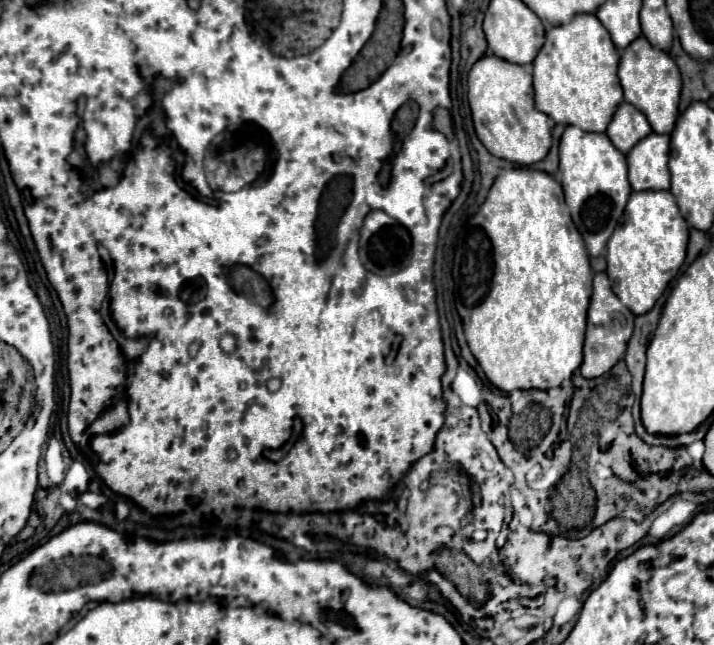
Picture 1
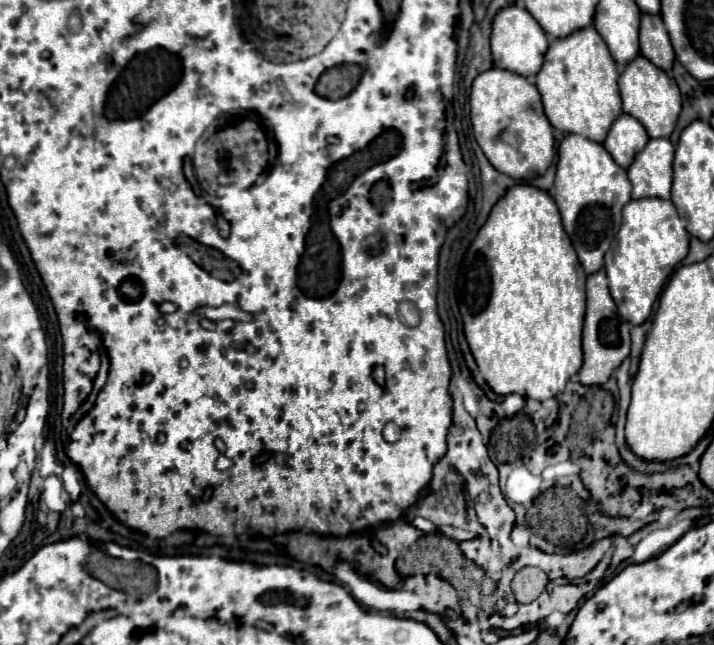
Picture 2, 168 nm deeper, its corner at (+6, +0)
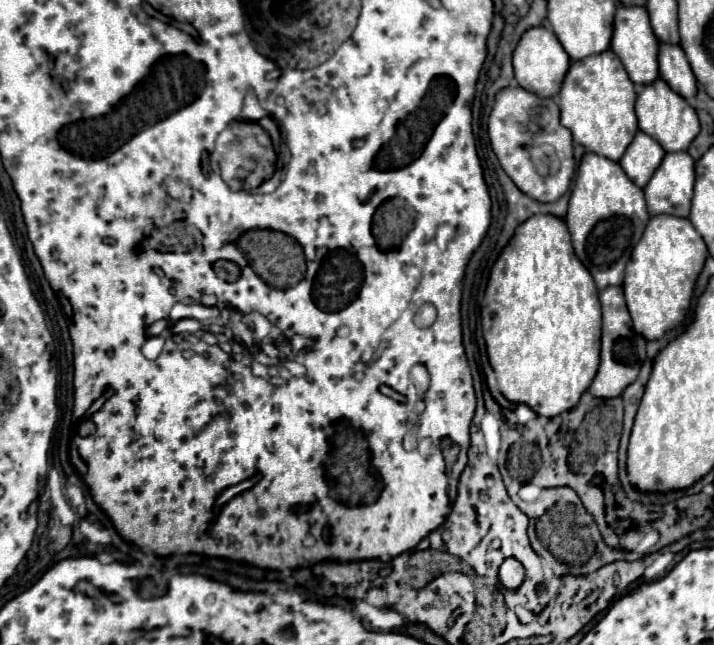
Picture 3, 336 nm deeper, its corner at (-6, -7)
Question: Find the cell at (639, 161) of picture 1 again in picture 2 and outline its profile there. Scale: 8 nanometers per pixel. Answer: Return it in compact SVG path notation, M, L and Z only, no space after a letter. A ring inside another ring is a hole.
M650 139L628 167L632 197L670 199L672 191L672 153L670 139Z

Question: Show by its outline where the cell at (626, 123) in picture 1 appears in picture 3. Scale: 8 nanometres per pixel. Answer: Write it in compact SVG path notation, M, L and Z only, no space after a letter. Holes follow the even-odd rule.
M636 132L632 144L620 158L620 166L636 186L644 188L644 184L648 184L648 180L652 178L652 172L660 166L662 158L664 158L662 146L648 134Z

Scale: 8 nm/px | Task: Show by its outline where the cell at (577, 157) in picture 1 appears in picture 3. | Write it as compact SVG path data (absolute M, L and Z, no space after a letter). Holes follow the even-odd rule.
M586 152L580 160L576 182L564 218L572 234L572 244L580 262L590 270L598 290L618 286L624 280L624 266L644 224L648 224L648 210L644 190L638 188L622 170L622 166L606 156Z

